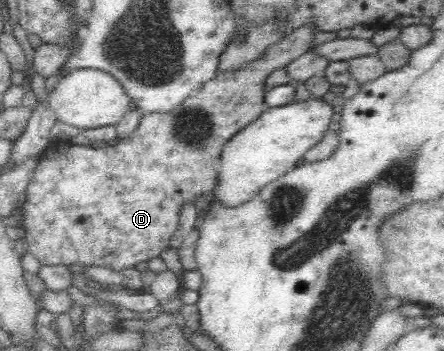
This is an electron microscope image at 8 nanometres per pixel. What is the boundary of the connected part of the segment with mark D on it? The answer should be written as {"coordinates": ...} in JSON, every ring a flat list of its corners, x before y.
{"coordinates":[[311,24,302,25,269,47,259,59,235,71,219,71,179,107,165,113,142,114,139,127,115,147,95,149,61,140,50,143,40,154,26,188,27,198,20,205,28,251,45,265,100,265,116,272,160,257,179,227,181,207,195,205,197,197,215,191,219,183,221,151,227,140,263,113,261,105,267,76,309,51,316,33]]}

